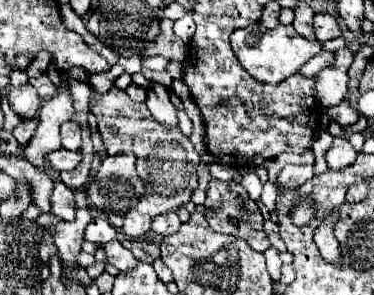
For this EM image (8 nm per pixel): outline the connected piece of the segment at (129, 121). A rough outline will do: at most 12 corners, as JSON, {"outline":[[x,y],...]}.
{"outline":[[111,87],[91,93],[107,153],[133,151],[145,195],[121,231],[141,237],[197,189],[181,129]]}

